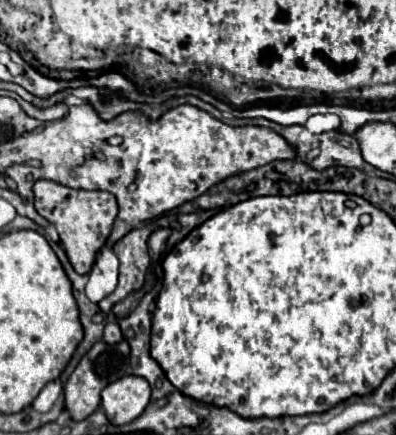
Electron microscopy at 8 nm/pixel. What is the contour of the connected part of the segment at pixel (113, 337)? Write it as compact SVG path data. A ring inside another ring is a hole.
M107 324L105 326L105 334L103 334L103 340L109 344L109 346L115 346L115 344L119 344L121 340L123 340L123 336L121 336L121 330L119 330L119 324Z

